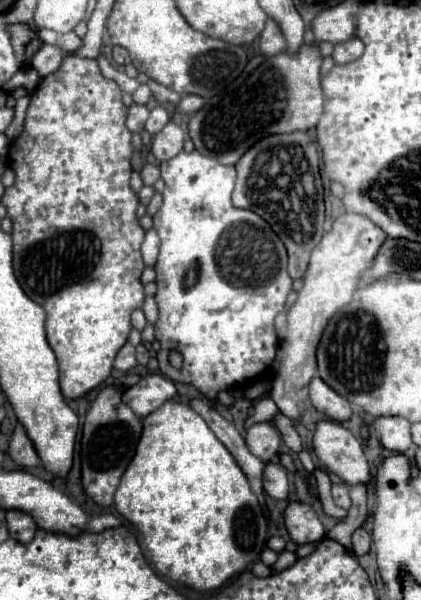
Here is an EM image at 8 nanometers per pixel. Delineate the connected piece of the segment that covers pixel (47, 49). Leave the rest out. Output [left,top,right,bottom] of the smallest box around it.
[31,44,63,76]

